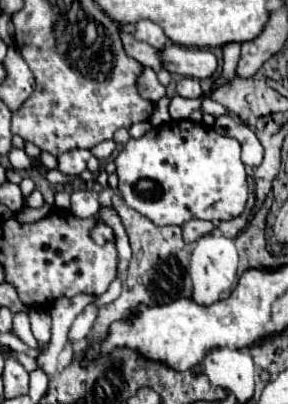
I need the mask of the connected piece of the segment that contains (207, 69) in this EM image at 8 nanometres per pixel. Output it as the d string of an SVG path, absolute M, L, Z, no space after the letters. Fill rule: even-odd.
M171 45L161 51L165 69L183 77L207 79L217 71L217 57L209 49L191 49L181 45Z

